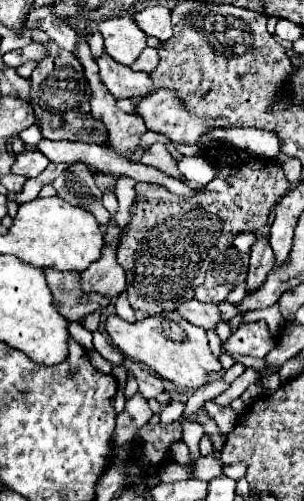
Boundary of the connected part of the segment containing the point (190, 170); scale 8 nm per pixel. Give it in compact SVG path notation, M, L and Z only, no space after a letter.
M184 157L178 161L178 169L190 185L208 185L216 177L214 165L206 157Z

